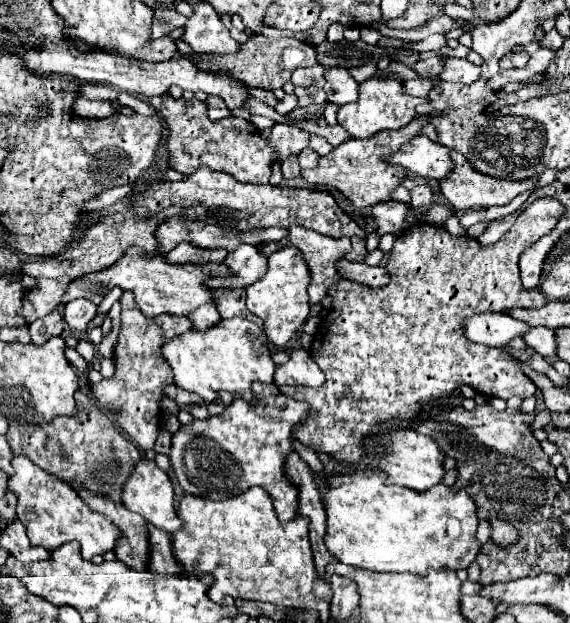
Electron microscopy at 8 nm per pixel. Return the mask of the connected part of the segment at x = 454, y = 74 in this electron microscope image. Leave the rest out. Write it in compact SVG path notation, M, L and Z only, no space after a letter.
M449 58L449 60L443 60L443 70L441 70L439 78L445 80L445 82L471 84L471 82L479 80L479 72L481 72L481 68L475 66L475 64L471 64L469 60Z

